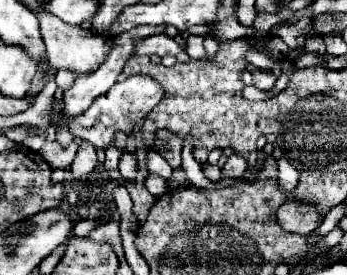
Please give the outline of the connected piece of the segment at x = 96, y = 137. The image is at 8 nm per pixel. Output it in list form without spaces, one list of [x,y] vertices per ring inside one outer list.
[[[129,75],[125,81],[119,81],[107,91],[105,95],[99,95],[93,105],[75,117],[65,117],[65,113],[59,113],[57,125],[67,127],[75,137],[85,139],[95,145],[95,149],[107,149],[113,145],[113,133],[125,131],[127,135],[133,131],[133,125],[145,117],[157,103],[161,103],[165,97],[163,87],[149,75]]]

